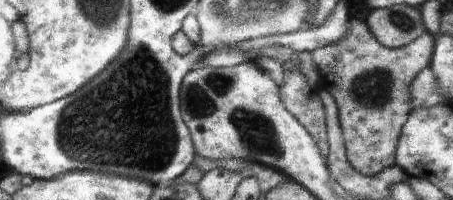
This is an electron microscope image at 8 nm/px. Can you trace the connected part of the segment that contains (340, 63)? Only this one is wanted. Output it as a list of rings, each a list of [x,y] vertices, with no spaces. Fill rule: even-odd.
[[[352,17],[348,35],[342,41],[312,51],[313,63],[322,81],[332,81],[326,85],[326,91],[337,103],[346,155],[358,173],[372,177],[396,164],[402,125],[406,124],[412,109],[410,83],[432,64],[435,48],[433,35],[424,33],[413,44],[388,49],[373,37],[368,23]]]

